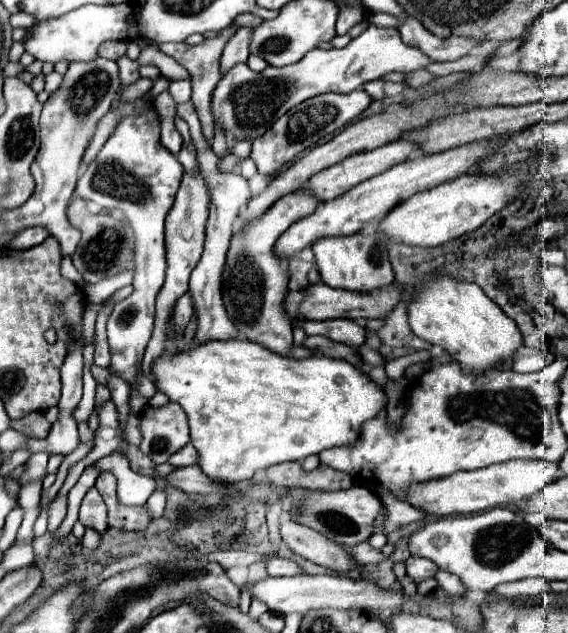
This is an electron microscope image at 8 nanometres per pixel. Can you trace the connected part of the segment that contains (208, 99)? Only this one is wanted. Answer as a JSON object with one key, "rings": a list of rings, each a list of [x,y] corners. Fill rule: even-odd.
{"rings":[[[226,27],[226,31],[220,31],[216,39],[206,39],[202,45],[188,45],[188,43],[164,43],[160,45],[160,51],[174,57],[180,65],[184,65],[188,71],[190,71],[190,77],[192,77],[192,105],[200,117],[200,123],[202,123],[202,135],[204,139],[210,143],[212,141],[212,135],[214,135],[214,117],[212,117],[212,93],[214,93],[214,85],[220,81],[222,73],[220,73],[220,53],[226,45],[226,41],[234,35],[234,27]]]}

